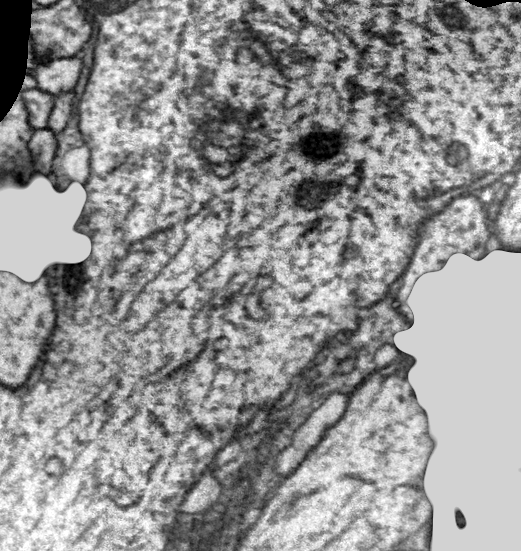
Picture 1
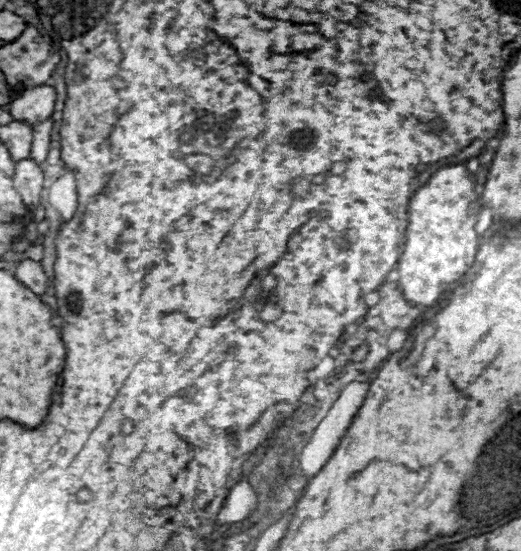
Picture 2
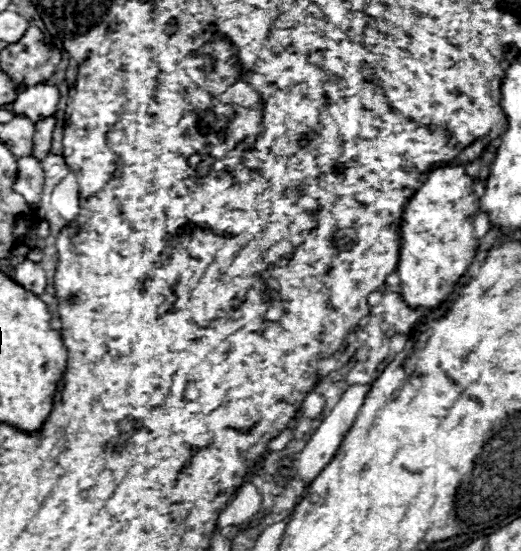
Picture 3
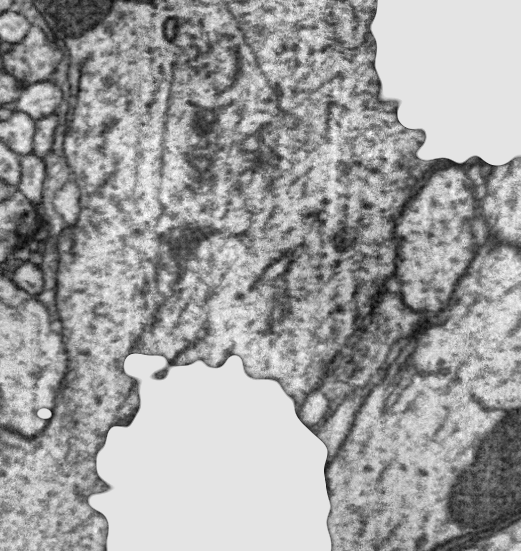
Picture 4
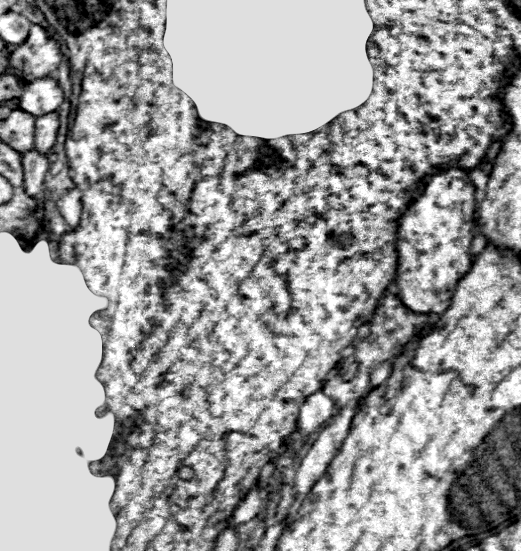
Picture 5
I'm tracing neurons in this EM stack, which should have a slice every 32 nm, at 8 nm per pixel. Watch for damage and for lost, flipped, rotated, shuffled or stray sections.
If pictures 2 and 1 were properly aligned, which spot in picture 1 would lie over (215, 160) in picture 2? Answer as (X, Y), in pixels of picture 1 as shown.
(232, 155)

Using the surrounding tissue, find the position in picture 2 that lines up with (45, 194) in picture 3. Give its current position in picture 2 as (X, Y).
(45, 194)

